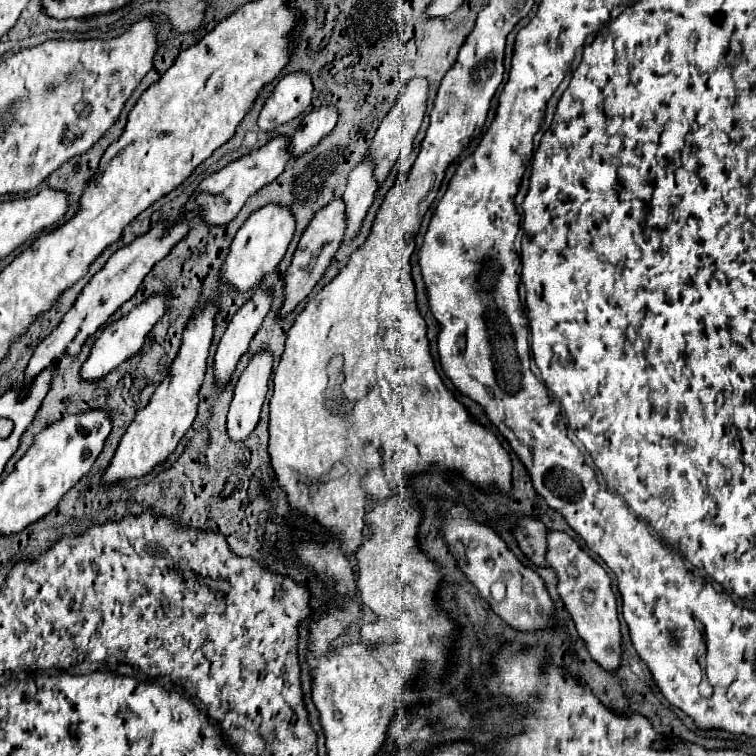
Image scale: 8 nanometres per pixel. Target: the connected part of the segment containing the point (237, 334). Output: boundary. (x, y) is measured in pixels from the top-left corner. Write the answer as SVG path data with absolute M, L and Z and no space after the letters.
M256 289L252 299L232 317L226 333L222 335L216 355L214 355L214 385L216 393L222 391L240 361L240 357L248 351L248 345L258 331L262 319L270 309L270 295L268 289Z

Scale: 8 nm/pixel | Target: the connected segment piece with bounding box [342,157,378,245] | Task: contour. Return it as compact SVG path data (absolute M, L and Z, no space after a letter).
M364 157L364 161L356 169L352 169L352 173L348 175L348 187L346 187L346 193L342 195L342 201L346 205L346 233L344 233L342 245L352 243L354 237L358 235L366 217L366 211L372 205L376 189L378 185L372 177L372 165L368 157Z

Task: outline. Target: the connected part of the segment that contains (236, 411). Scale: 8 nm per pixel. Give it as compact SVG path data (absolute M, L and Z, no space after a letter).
M258 353L244 369L226 419L226 431L232 441L246 441L254 431L268 391L270 371L272 357L268 353Z

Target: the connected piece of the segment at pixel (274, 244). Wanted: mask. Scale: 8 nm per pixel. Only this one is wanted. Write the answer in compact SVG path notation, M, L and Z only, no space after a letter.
M266 205L258 209L246 219L246 223L234 235L234 241L230 243L230 253L222 263L220 281L232 287L236 293L246 293L252 287L258 287L264 281L264 277L274 273L278 263L282 261L292 235L294 235L294 217L290 209L282 209L280 205Z

